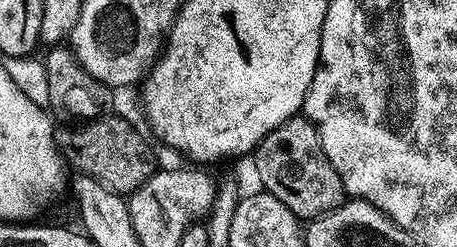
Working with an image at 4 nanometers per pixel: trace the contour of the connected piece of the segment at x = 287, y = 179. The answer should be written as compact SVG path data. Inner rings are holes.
M305 117L289 119L272 129L272 133L268 133L254 148L253 159L258 179L262 182L261 190L276 197L276 201L284 204L299 220L309 221L328 215L341 207L347 198L336 169L332 169L332 161L328 161L324 153L318 130Z

